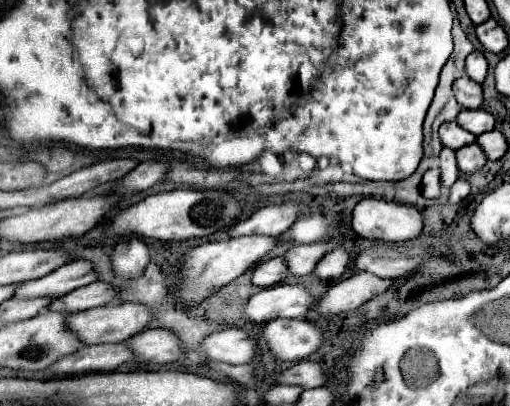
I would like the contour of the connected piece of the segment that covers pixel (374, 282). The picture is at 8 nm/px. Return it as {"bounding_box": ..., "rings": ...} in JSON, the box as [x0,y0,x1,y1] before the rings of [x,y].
{"bounding_box":[313,273,391,317],"rings":[[[371,273],[351,275],[349,279],[343,279],[337,285],[329,287],[327,293],[315,303],[313,311],[327,317],[327,315],[337,315],[337,313],[357,309],[365,301],[387,291],[389,285],[391,285],[391,279],[381,279]]]}

